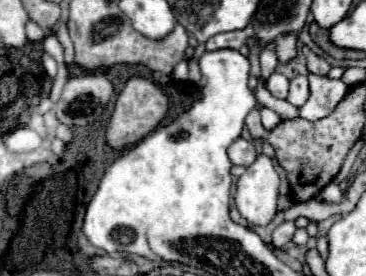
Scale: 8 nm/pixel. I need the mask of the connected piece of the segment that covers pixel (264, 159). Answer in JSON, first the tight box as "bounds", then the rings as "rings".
{"bounds":[235,155,279,225],"rings":[[[259,155],[237,181],[235,205],[251,225],[267,225],[277,215],[279,173],[271,157]]]}

